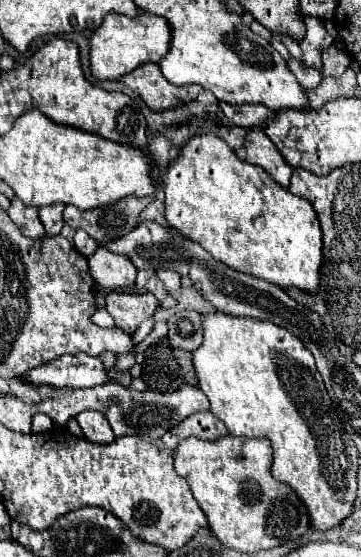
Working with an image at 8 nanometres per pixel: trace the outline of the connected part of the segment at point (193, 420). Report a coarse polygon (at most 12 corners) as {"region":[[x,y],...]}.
{"region":[[210,410],[188,416],[162,436],[174,450],[190,436],[214,442],[228,430]]}

